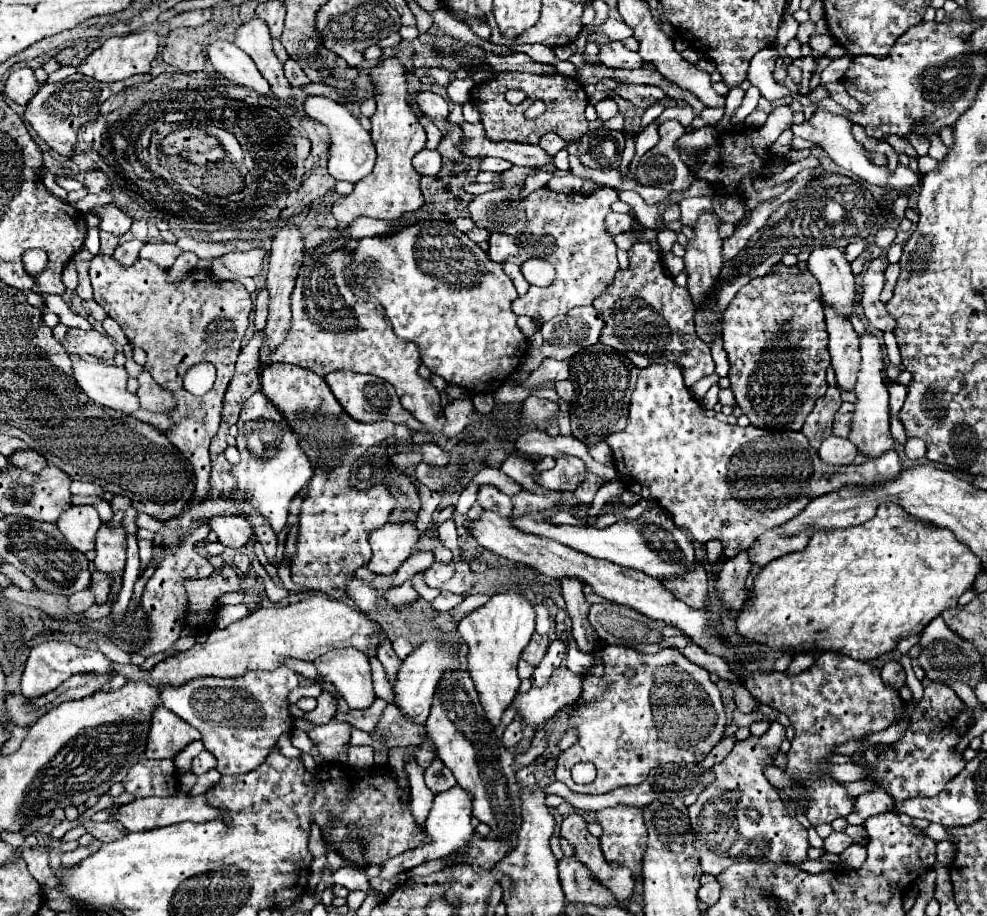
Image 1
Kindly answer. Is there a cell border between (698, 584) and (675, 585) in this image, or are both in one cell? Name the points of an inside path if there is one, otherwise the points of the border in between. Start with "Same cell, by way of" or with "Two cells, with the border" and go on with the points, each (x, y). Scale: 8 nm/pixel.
Same cell, by way of (687, 586)

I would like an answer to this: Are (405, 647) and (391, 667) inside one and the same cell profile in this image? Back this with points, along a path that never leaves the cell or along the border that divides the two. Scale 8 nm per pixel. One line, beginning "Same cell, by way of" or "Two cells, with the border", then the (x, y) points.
Two cells, with the border (391, 641), (391, 645), (393, 646), (396, 656), (399, 658), (399, 661), (402, 661)

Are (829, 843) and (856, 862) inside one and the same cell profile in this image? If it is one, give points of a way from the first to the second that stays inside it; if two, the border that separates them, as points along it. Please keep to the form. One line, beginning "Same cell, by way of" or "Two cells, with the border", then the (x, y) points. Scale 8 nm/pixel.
Two cells, with the border (838, 856), (846, 848), (848, 848), (848, 846), (851, 846), (853, 843)

